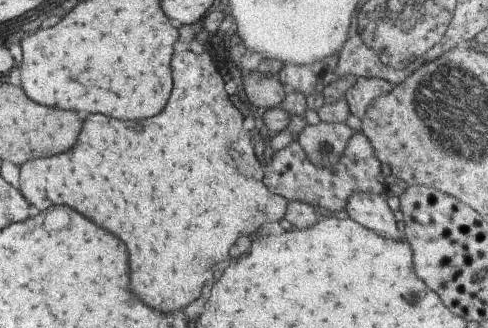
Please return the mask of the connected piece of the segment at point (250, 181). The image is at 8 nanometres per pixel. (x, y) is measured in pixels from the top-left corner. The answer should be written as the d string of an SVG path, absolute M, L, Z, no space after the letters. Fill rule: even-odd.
M183 51L183 53L173 53L171 59L171 75L173 75L173 91L171 97L167 99L167 105L163 107L161 113L157 113L151 119L145 121L117 121L117 119L109 119L103 115L87 115L87 119L83 121L81 133L77 135L77 141L73 143L71 149L55 155L55 157L43 157L43 159L33 159L33 161L24 161L19 166L19 188L17 191L26 199L26 201L34 205L39 211L45 209L47 205L67 205L71 209L75 209L77 213L89 217L93 223L97 223L97 227L107 229L109 233L117 235L129 249L129 269L131 269L131 287L133 293L137 293L137 297L147 303L153 309L159 311L173 311L173 309L183 309L189 301L197 299L201 293L203 283L211 277L211 265L215 265L217 261L227 259L229 247L235 243L235 239L249 235L259 230L262 223L279 221L284 215L287 200L275 192L269 191L262 182L264 169L257 163L255 155L253 155L253 147L251 147L251 137L243 131L243 117L239 115L239 111L233 105L225 105L228 95L223 90L223 79L219 76L215 66L209 60L209 54L201 53L199 55L191 53L191 51ZM165 165L171 165L167 169L167 173L171 175L171 179L177 183L175 187L175 195L181 195L183 201L187 199L187 203L167 203L167 205L181 205L185 207L185 215L165 215Z

